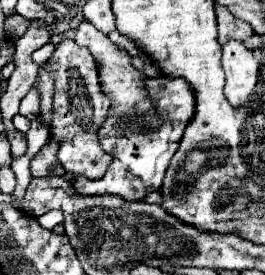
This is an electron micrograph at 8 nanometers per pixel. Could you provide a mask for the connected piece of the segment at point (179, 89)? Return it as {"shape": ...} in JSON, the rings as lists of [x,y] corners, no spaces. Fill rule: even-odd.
{"shape":[[[147,78],[147,96],[151,96],[151,104],[155,104],[155,108],[147,112],[147,132],[131,132],[131,124],[119,124],[115,116],[107,116],[99,128],[101,148],[113,156],[113,162],[100,180],[92,181],[78,176],[71,181],[81,196],[115,194],[125,200],[143,200],[149,192],[161,188],[169,160],[179,148],[179,140],[195,114],[195,94],[183,78]]]}

